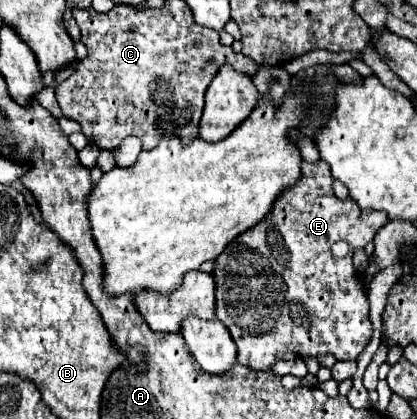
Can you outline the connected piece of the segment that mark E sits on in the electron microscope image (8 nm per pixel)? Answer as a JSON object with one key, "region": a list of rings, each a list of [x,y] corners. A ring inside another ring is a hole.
{"region":[[[324,161],[302,163],[302,183],[290,187],[290,191],[278,199],[278,207],[274,207],[258,227],[234,239],[216,259],[216,317],[228,327],[238,347],[238,363],[256,371],[266,371],[278,361],[296,357],[310,359],[334,355],[340,361],[358,359],[368,347],[374,327],[362,277],[352,265],[352,253],[358,247],[366,247],[386,221],[382,211],[360,209],[350,197],[338,199],[332,193],[332,175]],[[340,239],[348,241],[350,253],[344,259],[334,259],[330,247]]]}

